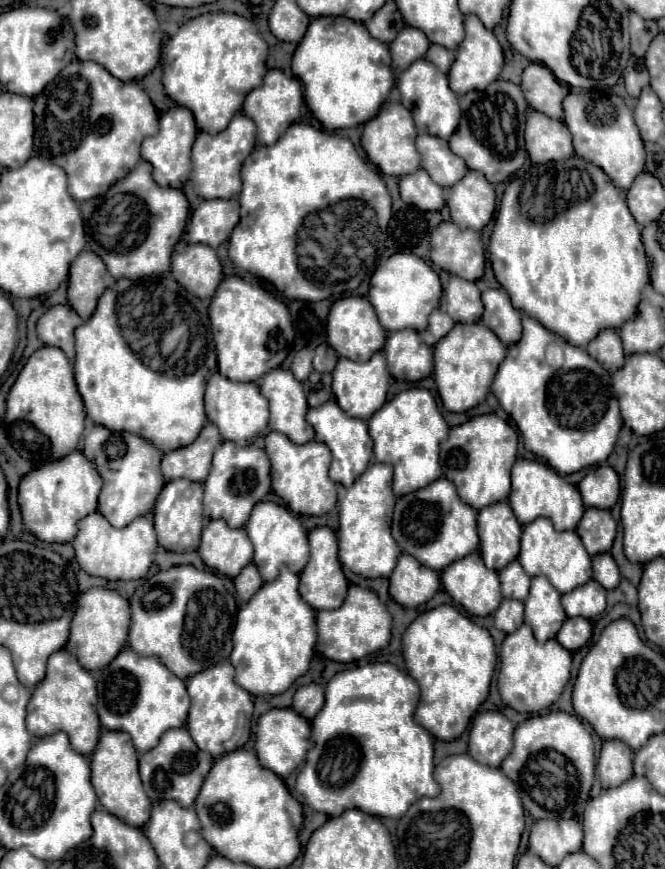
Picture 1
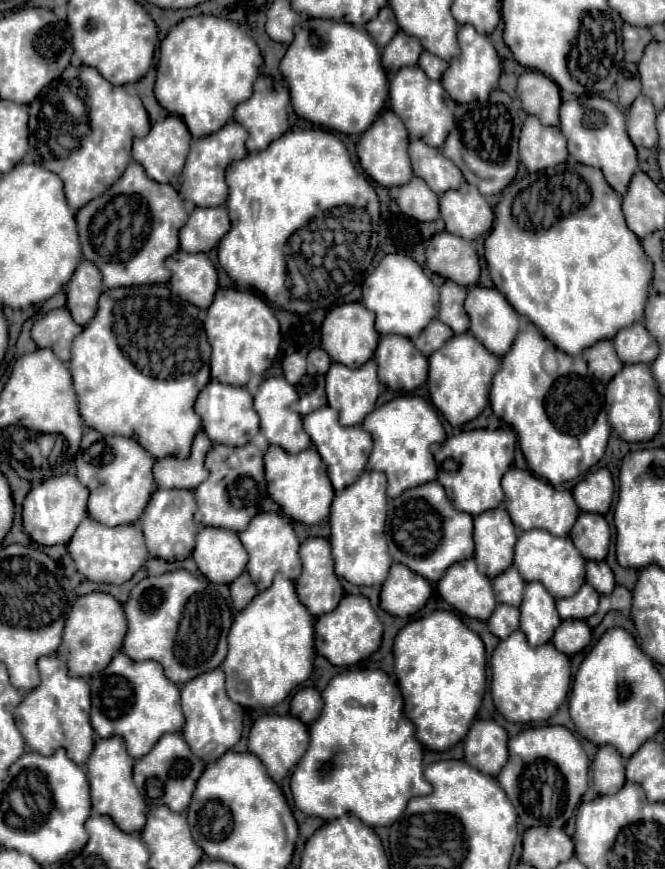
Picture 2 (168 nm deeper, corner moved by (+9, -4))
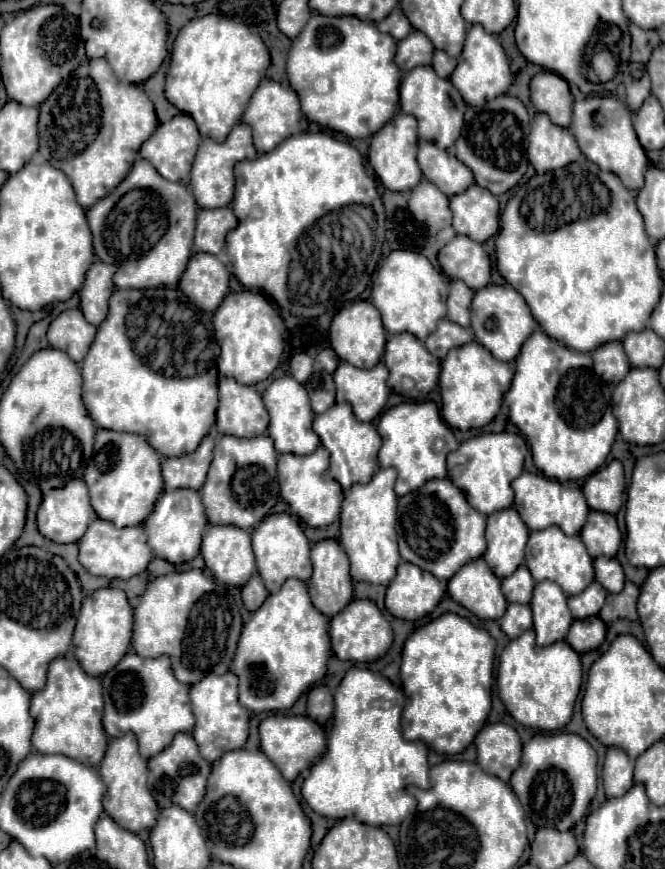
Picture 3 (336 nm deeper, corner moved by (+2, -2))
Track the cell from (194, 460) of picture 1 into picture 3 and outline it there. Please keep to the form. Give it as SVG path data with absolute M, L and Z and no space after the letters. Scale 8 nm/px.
M209 435L201 441L195 453L189 457L177 457L177 459L163 459L163 481L165 489L201 489L205 483L209 465L213 461L213 447L215 439Z

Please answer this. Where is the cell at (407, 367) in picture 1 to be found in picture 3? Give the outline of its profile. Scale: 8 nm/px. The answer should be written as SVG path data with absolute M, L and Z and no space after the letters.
M411 333L391 335L383 361L389 369L389 387L397 393L403 391L401 377L411 377L415 381L415 391L411 393L415 399L429 395L437 385L441 363Z

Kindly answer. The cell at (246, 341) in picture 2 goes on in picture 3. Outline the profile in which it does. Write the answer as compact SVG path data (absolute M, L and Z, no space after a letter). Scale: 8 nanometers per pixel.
M257 291L229 293L213 315L215 339L221 347L219 373L237 379L241 385L255 385L267 379L283 355L283 319L273 305Z

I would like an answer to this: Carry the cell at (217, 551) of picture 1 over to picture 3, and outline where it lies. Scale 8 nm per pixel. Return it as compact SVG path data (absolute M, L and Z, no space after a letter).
M211 525L209 531L203 535L201 557L205 559L205 565L213 573L213 577L225 585L243 587L257 571L255 555L251 549L251 533L245 529L237 529L233 525Z

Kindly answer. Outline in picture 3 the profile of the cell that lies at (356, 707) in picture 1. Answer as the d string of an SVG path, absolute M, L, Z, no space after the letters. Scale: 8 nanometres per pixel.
M353 667L353 669L347 671L347 675L343 677L343 681L341 681L339 687L335 689L335 715L333 715L333 729L331 729L331 733L329 733L329 737L327 737L327 749L325 749L325 753L313 763L311 773L309 773L309 777L303 781L303 789L301 789L303 799L307 801L307 805L309 805L315 813L319 813L319 815L323 815L323 817L329 817L329 819L353 817L353 819L357 819L357 821L361 821L361 823L377 825L377 827L381 827L381 825L397 825L397 823L401 823L409 813L413 813L413 809L417 807L417 801L415 801L415 797L405 797L403 789L405 789L407 785L429 787L431 783L429 783L429 775L427 775L427 771L429 771L429 765L427 765L427 745L425 745L423 741L407 741L407 739L403 739L403 735L401 735L401 711L403 711L403 703L405 703L403 693L401 693L399 689L395 689L389 679L377 675L377 673L369 671L369 669L361 669L361 667Z

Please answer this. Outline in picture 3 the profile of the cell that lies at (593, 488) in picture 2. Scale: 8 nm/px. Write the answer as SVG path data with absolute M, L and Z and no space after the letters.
M613 459L597 473L593 473L583 485L587 505L595 511L603 511L611 515L615 515L621 509L623 491L625 491L623 465L617 459Z

